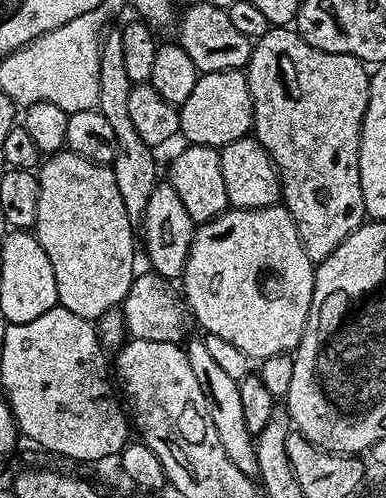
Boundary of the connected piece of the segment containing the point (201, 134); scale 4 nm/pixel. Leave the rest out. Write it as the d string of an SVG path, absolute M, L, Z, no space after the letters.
M217 70L204 72L179 109L179 136L187 144L221 149L229 142L248 135L253 128L253 98L249 94L246 71Z

